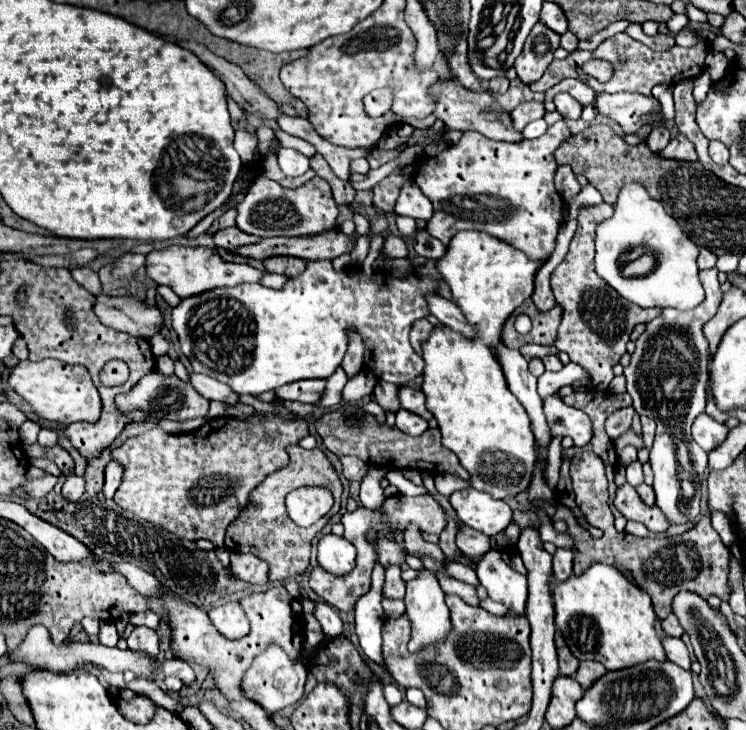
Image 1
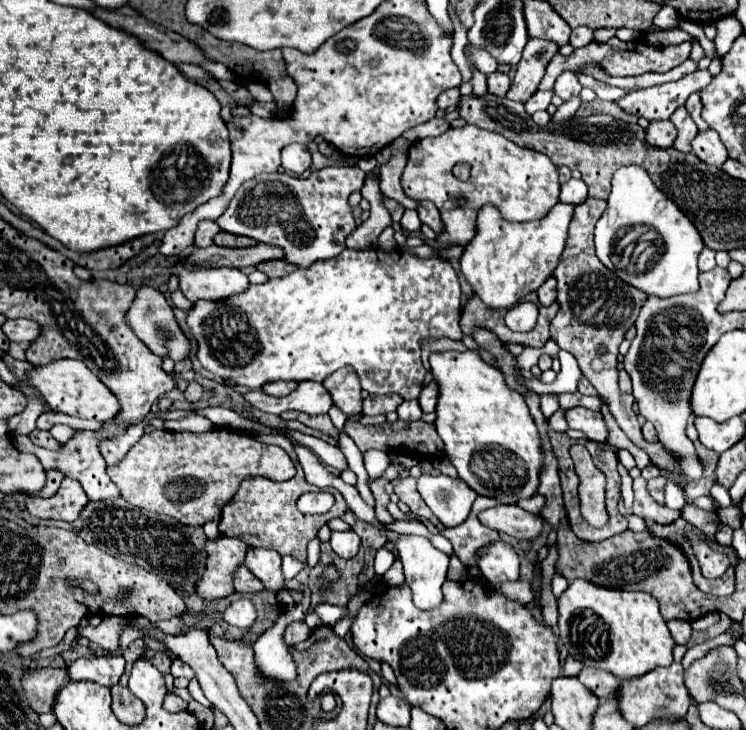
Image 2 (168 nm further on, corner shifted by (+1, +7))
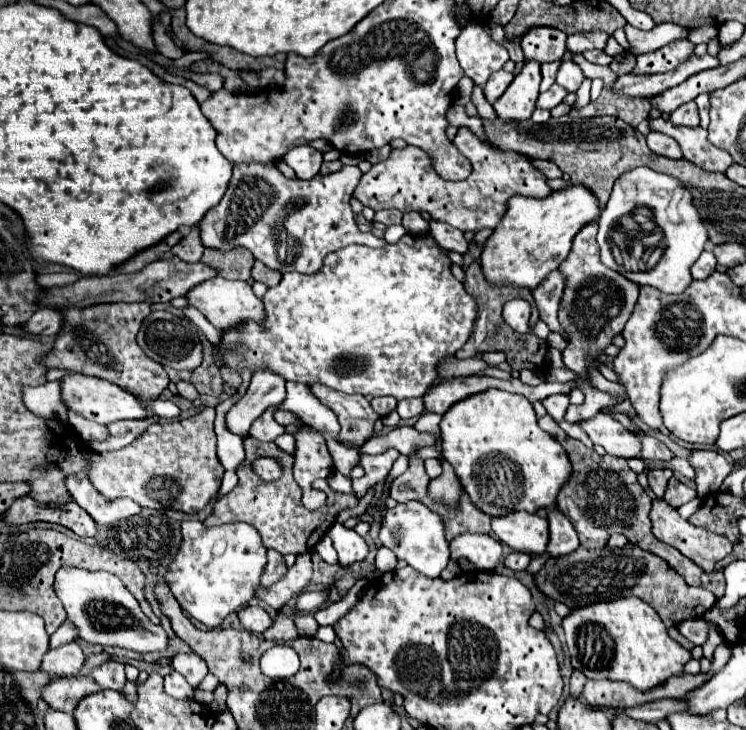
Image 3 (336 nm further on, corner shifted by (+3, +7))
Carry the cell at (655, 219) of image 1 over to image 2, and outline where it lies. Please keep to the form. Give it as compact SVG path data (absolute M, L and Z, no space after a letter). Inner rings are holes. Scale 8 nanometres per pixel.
M639 165L621 167L613 175L613 191L611 191L607 203L609 205L607 205L605 213L601 215L601 219L595 225L597 257L607 269L617 273L625 283L637 287L639 291L661 297L661 299L699 291L697 257L703 249L703 241L701 241L695 225L691 225L691 221L687 221L687 217L683 213L679 213L679 207L653 185L651 177L647 175L647 171L643 167L639 167ZM633 225L647 225L647 227L655 229L665 245L663 257L657 261L657 265L653 265L651 271L647 271L643 275L629 275L627 271L617 271L615 265L611 263L611 249L613 249L613 241L617 239L617 231L633 227Z

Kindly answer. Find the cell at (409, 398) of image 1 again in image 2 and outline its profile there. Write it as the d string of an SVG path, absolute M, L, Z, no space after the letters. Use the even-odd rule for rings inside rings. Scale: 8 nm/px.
M435 381L427 383L427 385L421 389L421 395L419 395L417 401L419 401L423 413L435 411L435 403L437 403L437 383L435 383Z

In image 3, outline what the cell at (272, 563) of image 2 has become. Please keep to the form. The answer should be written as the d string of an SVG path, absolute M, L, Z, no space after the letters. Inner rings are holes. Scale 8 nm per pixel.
M269 549L267 551L267 569L261 577L261 585L263 587L271 587L273 583L277 583L283 575L287 573L287 565L285 565L285 559L281 553Z

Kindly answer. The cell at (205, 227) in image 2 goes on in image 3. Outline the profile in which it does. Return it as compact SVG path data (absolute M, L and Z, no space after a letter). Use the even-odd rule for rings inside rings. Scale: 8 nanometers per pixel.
M191 227L189 235L185 239L181 239L181 243L177 243L171 253L175 257L179 257L181 261L187 261L187 263L197 263L203 255L205 247L201 245L201 239L199 239L199 233L197 233L197 227Z

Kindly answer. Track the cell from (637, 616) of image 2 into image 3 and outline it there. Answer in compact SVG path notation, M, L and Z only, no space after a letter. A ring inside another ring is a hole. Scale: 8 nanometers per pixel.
M623 597L623 599L575 609L571 611L569 617L563 619L563 631L565 631L567 647L571 653L571 663L575 669L583 671L587 679L627 681L639 691L653 689L665 683L673 675L683 675L683 665L691 659L691 653L667 635L667 629L661 617L657 617L657 611L637 597Z

